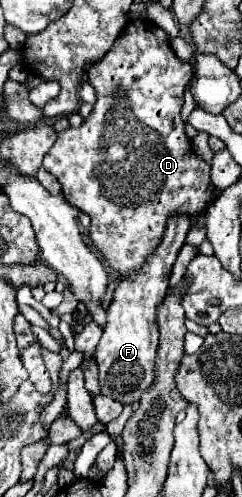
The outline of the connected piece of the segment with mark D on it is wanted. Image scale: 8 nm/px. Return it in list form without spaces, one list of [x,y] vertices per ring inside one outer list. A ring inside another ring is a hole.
[[[131,20],[115,40],[113,48],[87,70],[87,80],[97,92],[91,116],[81,128],[61,132],[57,142],[45,154],[43,168],[59,180],[65,200],[89,214],[91,240],[105,260],[123,276],[137,272],[137,268],[141,268],[141,264],[157,250],[169,216],[185,214],[197,218],[215,198],[217,188],[211,182],[211,164],[195,152],[179,114],[183,92],[191,78],[193,66],[175,56],[167,34],[157,24],[151,20]]]

